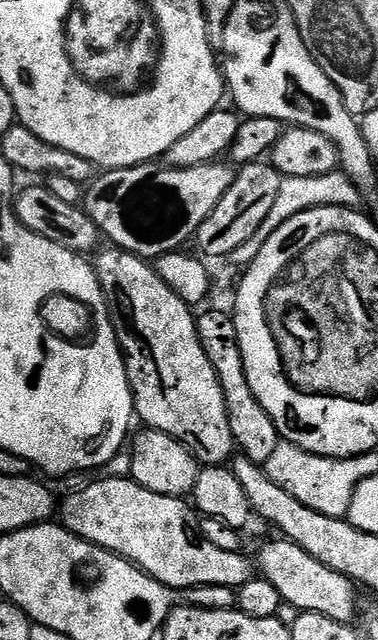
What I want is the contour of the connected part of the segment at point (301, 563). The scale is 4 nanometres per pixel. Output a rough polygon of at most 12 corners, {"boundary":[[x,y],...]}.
{"boundary":[[287,539],[254,561],[296,611],[351,622],[352,578]]}

